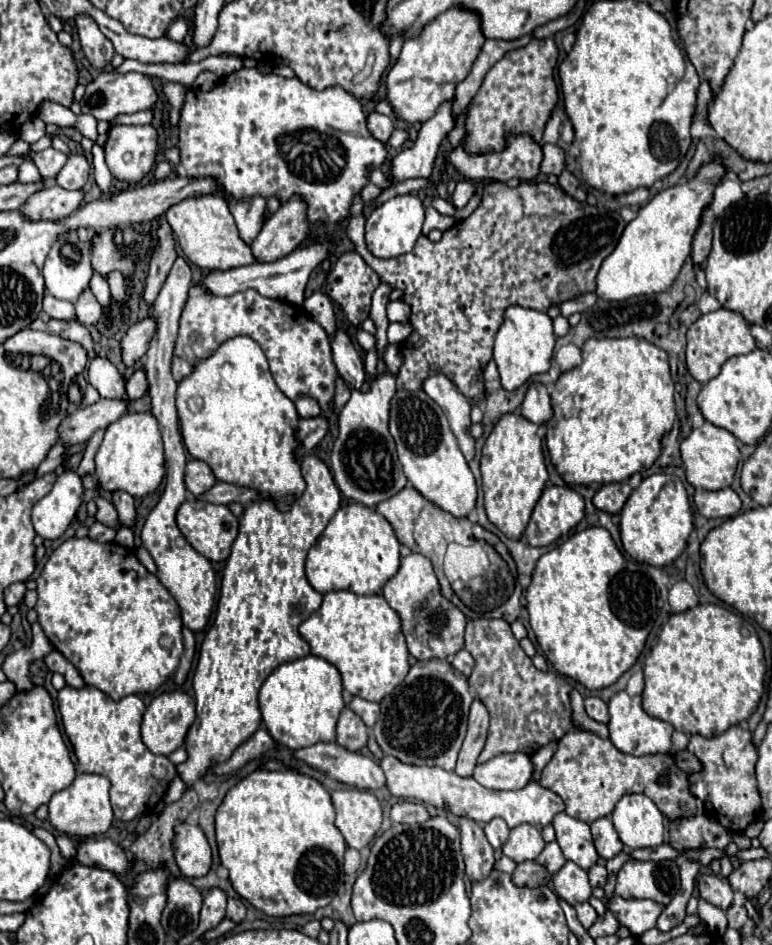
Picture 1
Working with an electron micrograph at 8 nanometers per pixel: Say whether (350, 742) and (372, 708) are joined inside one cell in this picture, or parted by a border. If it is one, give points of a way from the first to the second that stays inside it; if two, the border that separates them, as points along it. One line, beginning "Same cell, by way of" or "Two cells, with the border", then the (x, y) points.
Two cells, with the border (349, 705), (349, 708), (351, 708), (351, 710), (353, 710), (355, 714), (358, 714), (363, 719), (363, 722), (368, 726), (368, 729)

